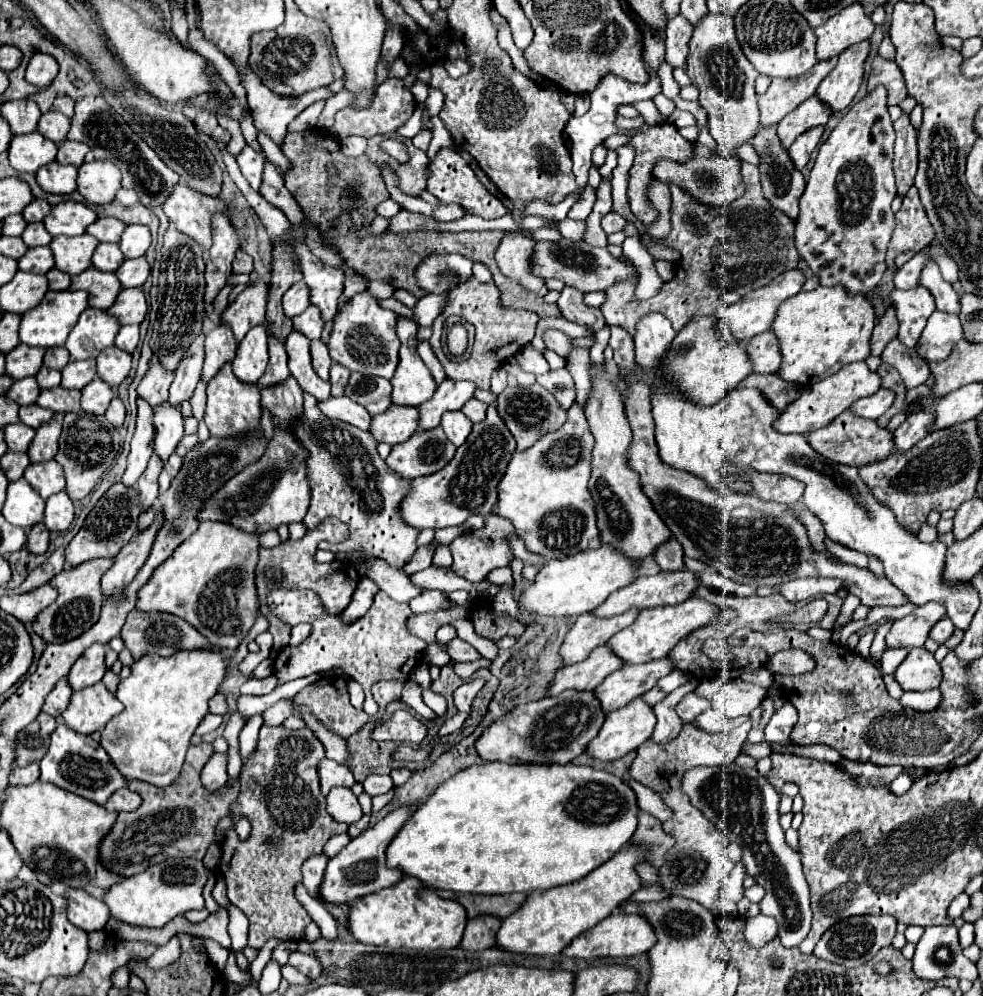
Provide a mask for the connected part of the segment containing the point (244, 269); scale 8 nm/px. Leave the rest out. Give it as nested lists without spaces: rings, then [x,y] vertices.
[[[242,249],[236,251],[236,259],[234,259],[232,267],[234,267],[234,273],[252,273],[252,271],[254,271],[254,267],[252,267],[252,257],[246,255]]]

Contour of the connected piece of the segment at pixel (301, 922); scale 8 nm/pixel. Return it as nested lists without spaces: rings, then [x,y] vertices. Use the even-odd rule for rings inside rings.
[[[262,725],[254,753],[242,763],[240,793],[238,799],[230,805],[230,813],[234,817],[246,817],[252,825],[252,831],[246,841],[240,841],[236,833],[224,837],[220,873],[228,883],[228,899],[236,907],[240,907],[250,921],[248,945],[254,949],[260,949],[272,937],[282,937],[282,939],[288,937],[292,941],[300,939],[304,927],[312,921],[310,915],[294,897],[294,885],[302,881],[300,867],[310,855],[322,853],[322,847],[330,837],[344,833],[348,829],[346,823],[338,823],[326,813],[326,797],[320,795],[320,783],[316,771],[316,765],[322,757],[324,757],[324,747],[310,729],[294,731],[284,727],[274,729]]]

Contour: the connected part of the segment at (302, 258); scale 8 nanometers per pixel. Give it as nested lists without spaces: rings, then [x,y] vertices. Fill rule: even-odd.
[[[292,241],[298,257],[298,269],[304,275],[304,283],[310,289],[310,303],[320,309],[322,321],[332,321],[338,313],[340,295],[344,291],[344,273],[324,265],[302,241]]]

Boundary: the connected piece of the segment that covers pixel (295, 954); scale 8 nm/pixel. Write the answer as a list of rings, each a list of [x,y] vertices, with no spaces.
[[[296,949],[290,951],[288,963],[290,963],[292,967],[296,967],[300,973],[304,973],[304,975],[308,975],[308,977],[312,977],[312,979],[314,979],[316,975],[320,975],[320,963],[318,963],[316,959],[312,959],[310,955],[300,953],[300,951],[296,951]]]

